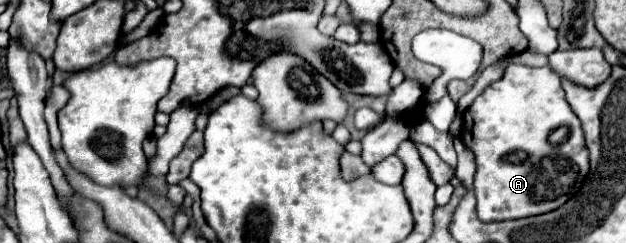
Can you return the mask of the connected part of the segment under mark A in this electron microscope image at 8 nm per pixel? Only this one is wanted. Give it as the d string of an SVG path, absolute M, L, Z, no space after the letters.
M510 63L504 71L504 77L500 81L488 85L484 89L484 93L468 107L468 111L464 111L464 127L460 131L460 137L476 155L476 175L474 175L474 191L476 191L476 201L478 201L476 215L483 222L520 219L554 211L560 205L564 205L580 189L584 177L588 175L588 149L584 147L584 135L580 129L580 121L574 113L570 115L570 107L564 97L564 89L560 85L560 77L550 67L530 67L530 65L522 65L522 63Z

